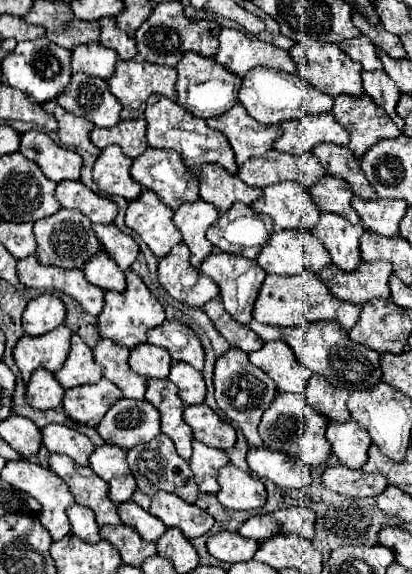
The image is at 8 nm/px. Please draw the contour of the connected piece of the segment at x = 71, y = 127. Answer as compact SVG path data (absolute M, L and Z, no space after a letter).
M55 100L43 104L43 108L45 108L45 112L51 112L55 116L55 120L59 124L61 144L81 148L81 150L85 150L85 152L89 152L93 156L99 156L101 154L101 150L95 144L91 144L91 140L89 140L89 132L95 128L89 120L79 118L79 116L67 112Z

